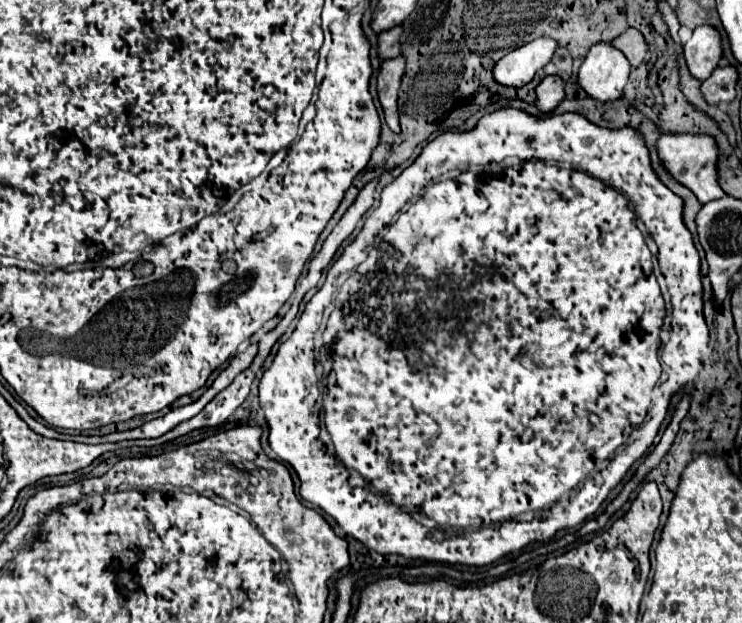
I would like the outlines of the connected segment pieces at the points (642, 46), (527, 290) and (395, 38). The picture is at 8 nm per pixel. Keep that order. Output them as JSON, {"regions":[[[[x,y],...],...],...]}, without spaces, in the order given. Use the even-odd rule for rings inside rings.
{"regions":[[[[627,29],[623,35],[613,39],[613,45],[625,53],[625,57],[631,61],[633,67],[641,65],[641,61],[649,53],[647,39],[643,37],[643,33],[639,33],[639,29]]],[[[501,107],[501,109],[497,109],[495,113],[489,113],[489,115],[485,115],[483,119],[479,119],[479,123],[477,123],[471,131],[463,131],[463,133],[445,131],[445,133],[437,135],[431,143],[427,143],[427,145],[421,149],[421,155],[413,161],[413,165],[409,165],[409,167],[395,178],[393,183],[390,183],[382,190],[381,199],[379,199],[379,207],[367,217],[367,221],[365,221],[363,229],[359,231],[359,235],[345,247],[345,251],[341,253],[341,257],[339,257],[339,259],[335,261],[335,265],[329,269],[327,281],[325,281],[323,287],[319,289],[317,297],[313,297],[313,299],[305,305],[305,311],[303,311],[303,315],[298,318],[295,331],[291,333],[291,337],[289,337],[285,343],[281,343],[281,347],[279,347],[279,351],[277,351],[277,355],[275,355],[275,359],[273,359],[273,363],[271,363],[271,367],[263,373],[263,377],[261,377],[261,381],[259,381],[259,401],[261,401],[261,409],[263,409],[263,413],[265,413],[265,421],[267,421],[267,425],[269,425],[269,447],[271,447],[271,451],[273,451],[281,461],[289,463],[289,465],[297,471],[299,481],[301,481],[301,487],[299,487],[301,497],[303,497],[309,505],[319,507],[321,511],[325,511],[327,515],[331,515],[347,535],[355,537],[357,541],[361,541],[363,545],[367,545],[369,549],[373,549],[373,551],[377,551],[377,553],[381,553],[381,555],[401,555],[401,557],[405,557],[405,559],[423,559],[423,561],[431,561],[431,563],[449,563],[449,565],[467,565],[467,567],[487,567],[487,565],[493,565],[495,561],[503,559],[503,557],[509,555],[509,553],[521,551],[521,549],[523,549],[525,545],[529,545],[529,543],[553,539],[555,533],[561,531],[561,529],[581,527],[581,525],[585,523],[585,519],[589,519],[589,517],[593,517],[593,515],[597,513],[597,509],[599,509],[601,503],[607,499],[607,495],[611,493],[611,489],[615,489],[615,487],[621,483],[621,479],[627,475],[627,471],[633,467],[633,463],[635,463],[639,457],[643,457],[645,451],[653,445],[653,439],[655,439],[655,435],[657,435],[657,431],[659,431],[659,427],[661,427],[661,423],[663,423],[663,419],[665,419],[665,415],[667,415],[673,393],[681,391],[687,383],[695,381],[695,379],[699,377],[699,373],[703,371],[703,361],[701,361],[701,357],[703,357],[703,351],[707,349],[707,345],[709,345],[709,325],[707,325],[707,321],[705,321],[705,317],[703,317],[701,257],[699,257],[699,253],[697,253],[697,249],[695,249],[695,245],[693,245],[693,237],[691,237],[689,229],[687,229],[685,223],[683,223],[683,199],[681,199],[679,195],[675,195],[675,193],[659,179],[659,175],[655,175],[655,169],[651,167],[649,149],[647,149],[647,145],[645,145],[643,133],[637,131],[637,129],[633,129],[633,127],[621,127],[621,129],[599,127],[599,125],[591,123],[591,121],[589,121],[585,115],[581,115],[581,113],[563,113],[563,115],[535,117],[535,115],[529,115],[529,113],[523,111],[523,109]],[[505,157],[519,157],[519,159],[523,159],[523,161],[521,161],[521,163],[515,163],[515,165],[499,165],[497,161],[503,161]],[[549,161],[569,163],[573,169],[569,169],[567,165],[561,167],[559,163],[549,163]],[[469,165],[487,165],[487,173],[470,172]],[[453,169],[459,169],[459,171],[461,171],[460,176],[457,177],[457,179],[443,179],[443,181],[441,181],[441,175],[445,175],[447,171],[453,171]],[[619,191],[627,191],[627,199],[629,199],[631,207],[635,209],[637,217],[647,225],[647,229],[651,231],[651,235],[655,237],[655,241],[657,241],[657,245],[659,245],[659,255],[657,255],[657,259],[659,259],[659,263],[661,263],[661,273],[663,273],[663,277],[665,277],[665,281],[667,281],[667,289],[669,289],[671,301],[673,301],[673,329],[671,329],[671,339],[669,339],[669,343],[665,343],[662,346],[660,357],[657,353],[659,353],[659,347],[661,347],[661,327],[663,327],[663,319],[665,319],[665,301],[663,301],[659,283],[657,283],[657,279],[655,279],[655,275],[653,275],[653,261],[651,261],[651,251],[649,251],[649,247],[647,247],[647,243],[645,243],[645,235],[637,229],[637,217],[635,217],[633,209],[627,205],[627,199],[623,197],[623,193],[619,193]],[[417,195],[421,195],[421,197],[419,197],[405,213],[401,213],[398,220],[389,226],[387,233],[383,235],[383,239],[381,239],[377,245],[373,245],[375,235],[393,219],[393,215],[395,215],[405,203],[409,203],[409,201],[415,199]],[[341,273],[351,273],[351,275],[349,275],[349,279],[341,285],[339,295],[337,295],[337,299],[335,299],[335,309],[333,309],[333,313],[329,315],[327,325],[325,325],[325,329],[323,329],[323,341],[325,341],[323,353],[325,353],[327,361],[331,363],[331,371],[327,373],[325,393],[321,395],[321,397],[323,397],[323,425],[327,427],[327,431],[329,431],[329,435],[331,435],[331,443],[333,443],[335,455],[337,455],[337,459],[335,459],[333,453],[329,453],[329,451],[327,451],[327,446],[319,440],[320,410],[317,405],[315,405],[315,401],[320,397],[320,391],[318,388],[318,377],[315,377],[313,333],[315,333],[315,329],[321,325],[321,315],[323,315],[328,301],[331,301],[331,295],[337,290],[335,275],[341,275]],[[393,281],[399,281],[401,285],[407,285],[407,307],[393,307]],[[391,307],[393,307],[391,321],[379,321],[379,331],[375,331],[375,341],[383,341],[383,361],[367,361],[367,359],[371,359],[371,329],[373,329],[373,317],[385,317],[385,311],[391,311]],[[347,469],[353,469],[353,471],[361,473],[369,487],[363,487],[363,489],[351,487],[351,485],[347,483]],[[563,495],[567,495],[567,505],[555,505]]],[[[395,25],[379,35],[379,57],[381,59],[397,57],[401,53],[401,35],[403,35],[403,25]]]]}

